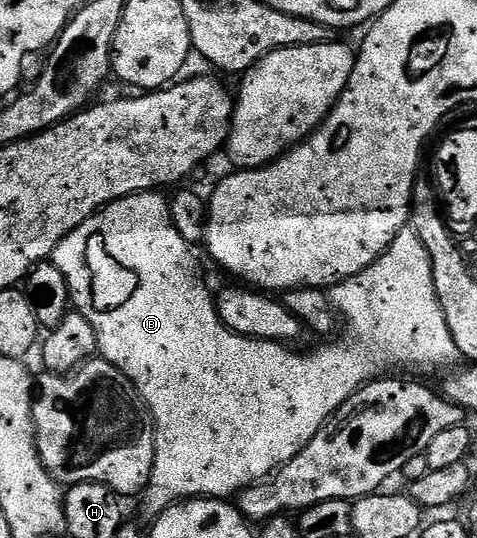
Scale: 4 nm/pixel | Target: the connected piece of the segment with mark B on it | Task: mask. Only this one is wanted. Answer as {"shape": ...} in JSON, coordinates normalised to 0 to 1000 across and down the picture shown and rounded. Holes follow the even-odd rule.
{"shape":[[[325,351],[245,370],[237,377],[224,379],[214,392],[201,392],[197,400],[189,400],[168,422],[145,431],[124,450],[111,476],[115,496],[128,500],[128,515],[136,515],[140,524],[155,576],[174,586],[178,597],[187,597],[187,604],[195,604],[195,619],[203,626],[205,658],[214,665],[226,667],[270,706],[312,773],[312,784],[325,805],[325,848],[321,849],[317,885],[296,920],[300,950],[312,961],[333,959],[352,941],[377,929],[411,924],[468,928],[470,924],[499,922],[501,914],[537,898],[541,890],[577,881],[581,870],[597,864],[614,849],[623,849],[623,842],[631,842],[631,835],[639,835],[648,827],[648,820],[656,820],[656,812],[665,812],[665,805],[694,779],[694,770],[711,762],[715,751],[730,738],[744,732],[767,712],[809,699],[818,691],[811,690],[818,682],[855,682],[862,690],[920,690],[918,693],[929,693],[939,686],[964,680],[966,662],[958,649],[958,634],[950,634],[950,619],[941,619],[941,604],[933,597],[933,582],[925,574],[908,530],[908,493],[899,485],[899,470],[891,463],[883,441],[874,441],[874,433],[862,420],[849,420],[832,433],[832,441],[816,455],[816,463],[807,463],[807,470],[799,478],[790,478],[790,485],[782,485],[782,493],[774,493],[774,500],[757,500],[757,507],[730,519],[717,519],[713,526],[704,526],[692,535],[690,558],[715,595],[717,606],[719,600],[727,606],[727,630],[715,632],[713,638],[686,634],[679,636],[686,638],[679,645],[660,645],[646,660],[625,660],[623,654],[610,652],[618,649],[591,638],[574,638],[553,630],[524,630],[488,619],[459,595],[459,586],[451,580],[449,554],[436,552],[426,563],[426,554],[434,548],[432,537],[409,519],[400,519],[392,526],[392,474],[384,465],[394,465],[396,455],[365,424],[352,375],[352,364],[342,364],[342,359]],[[350,467],[375,468],[369,474],[350,476]]]}

